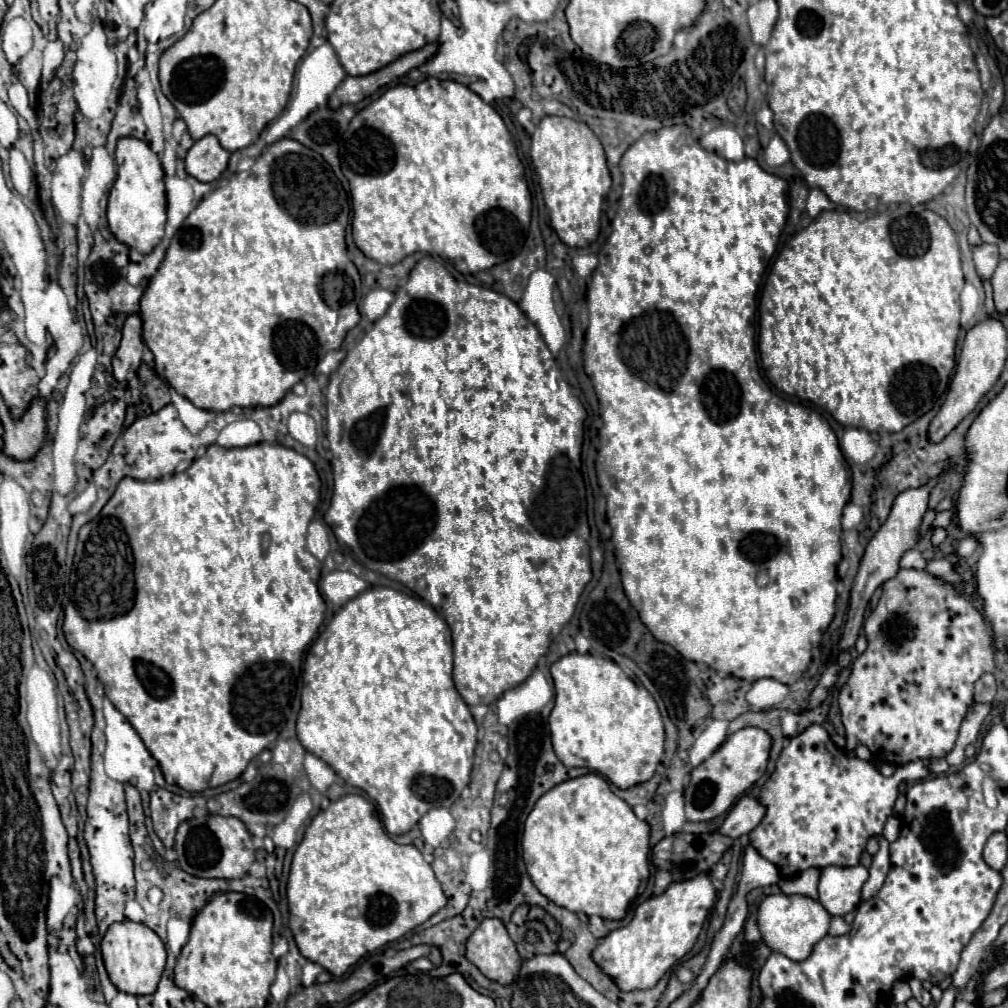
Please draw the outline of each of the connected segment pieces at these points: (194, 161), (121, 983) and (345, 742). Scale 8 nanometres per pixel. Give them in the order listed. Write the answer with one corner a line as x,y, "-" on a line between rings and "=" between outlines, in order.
206,135
190,147
184,161
186,161
186,171
192,177
196,177
198,181
210,183
224,173
224,169
228,167
228,159
230,159
230,153
222,149
218,139
214,135
=
128,919
122,923
114,923
108,927
100,947
110,981
116,985
118,991
130,995
150,995
156,991
166,965
166,947
150,927
=
370,587
358,597
350,599
318,635
318,639
307,650
304,661
304,689
302,689
302,709
296,721
296,735
306,751
318,755
326,761
342,779
368,793
368,797
378,805
382,813
382,823
390,835
408,833
418,819
434,807
452,807
458,801
462,789
470,783
470,773
474,765
474,749
478,743
478,725
470,713
470,707
458,695
452,681
452,635
446,621
424,601
414,599
402,591
390,587

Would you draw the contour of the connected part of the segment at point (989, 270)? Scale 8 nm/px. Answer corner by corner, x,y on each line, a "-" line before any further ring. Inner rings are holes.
984,243
980,247
974,247
972,253
974,253
974,263
976,263
976,271
978,271
980,279
990,279
1000,261
998,247

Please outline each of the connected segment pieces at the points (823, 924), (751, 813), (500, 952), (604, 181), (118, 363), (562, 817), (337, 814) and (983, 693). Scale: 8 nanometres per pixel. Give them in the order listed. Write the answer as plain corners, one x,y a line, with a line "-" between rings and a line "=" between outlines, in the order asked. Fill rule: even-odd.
768,895
760,901
758,925
764,943
792,961
802,961
810,955
812,947
828,933
830,913
822,907
820,901
806,895
=
742,797
734,805
734,809
726,815
718,833
730,839
738,839
750,833
762,821
762,817
764,817
764,807
756,801
756,797
=
498,917
484,919
470,935
466,943
466,959
500,985
512,985
524,963
518,945
=
548,115
536,125
530,157
540,177
542,195
550,211
550,223
562,243
568,247
588,247
594,243
600,231
602,203
612,185
600,139
590,131
590,127
586,127
586,123
=
128,315
124,327
122,327
122,343
112,359
114,377
120,383
128,383
132,377
136,377
136,371
142,361
144,341
142,341
142,319
140,315
=
598,773
568,779
542,795
526,819
522,849
526,871
538,891
556,905
588,917
598,915
602,919
622,919
628,905
635,901
642,881
650,876
650,825
640,821
632,807
616,797
606,779
=
344,795
320,811
306,827
304,839
292,859
288,877
290,929
300,953
336,977
348,973
366,953
400,939
444,905
446,895
430,863
424,861
414,845
394,843
386,835
374,803
362,795
=
986,673
974,685
974,701
976,703
992,703
994,695
996,695
996,681
994,681
992,673

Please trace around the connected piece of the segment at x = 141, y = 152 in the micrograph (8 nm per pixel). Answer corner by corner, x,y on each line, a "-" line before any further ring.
120,139
114,157
118,163
118,175
108,197
108,225
120,243
146,255
154,251
154,247
164,237
166,225
164,171
158,161
158,155
150,149
148,143
140,139

